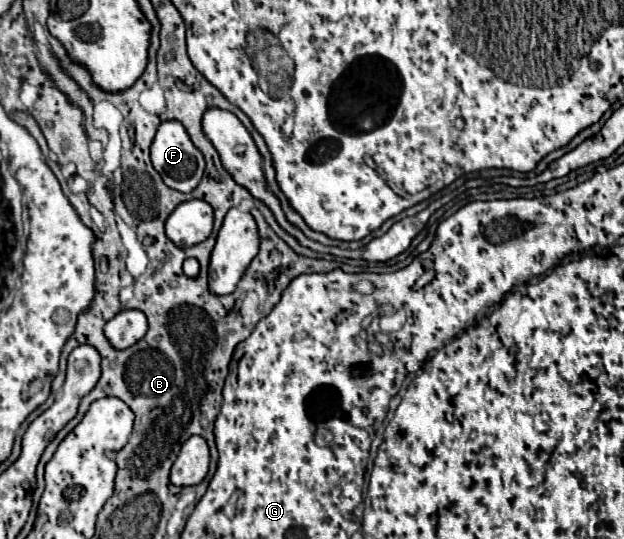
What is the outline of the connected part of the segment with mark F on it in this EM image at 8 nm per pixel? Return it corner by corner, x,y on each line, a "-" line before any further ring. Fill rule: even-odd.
163,121
157,129
157,135
151,143
151,161
155,171
161,175
163,183
175,191
181,193
191,193
205,171
205,161
201,151
189,141
189,135
185,133
185,127
179,121

